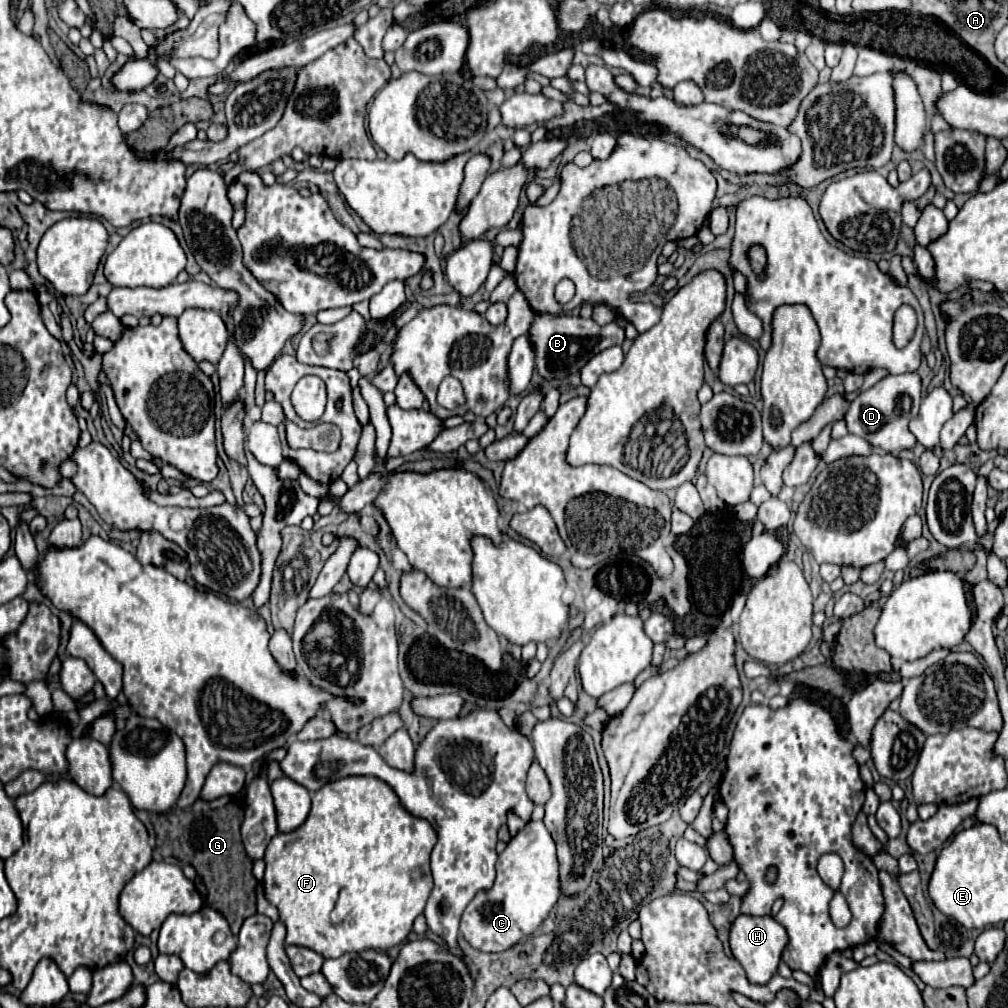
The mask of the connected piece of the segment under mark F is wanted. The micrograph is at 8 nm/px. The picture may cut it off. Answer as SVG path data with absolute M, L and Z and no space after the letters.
M347 776L347 778L339 778L335 782L325 784L323 788L319 788L313 794L313 808L311 808L309 818L305 820L305 824L299 826L293 832L287 832L287 834L279 832L277 836L273 836L273 840L269 842L267 852L265 852L265 864L267 864L267 868L265 868L265 898L273 906L277 906L279 912L281 912L281 922L287 928L285 944L311 948L317 954L321 954L323 958L339 958L345 952L361 952L361 950L367 950L367 948L387 950L391 946L401 944L407 938L407 934L411 932L415 918L419 914L423 914L425 902L427 902L427 898L433 890L429 856L431 856L431 850L433 850L435 844L437 844L435 828L427 820L409 814L403 808L399 796L393 792L393 788L387 782L383 782L375 776Z

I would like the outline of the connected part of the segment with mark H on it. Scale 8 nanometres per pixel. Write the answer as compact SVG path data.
M739 914L729 928L729 946L731 946L733 958L737 958L739 964L743 966L749 982L767 984L771 976L777 972L781 952L787 946L787 932L773 916Z

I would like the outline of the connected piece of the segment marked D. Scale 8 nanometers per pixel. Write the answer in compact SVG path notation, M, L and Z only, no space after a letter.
M917 372L885 376L869 390L863 390L857 394L857 398L851 402L845 414L845 422L851 434L865 438L875 448L881 448L889 454L897 454L901 450L911 450L917 444L907 424L911 418L917 416L919 402L921 402L921 378Z

